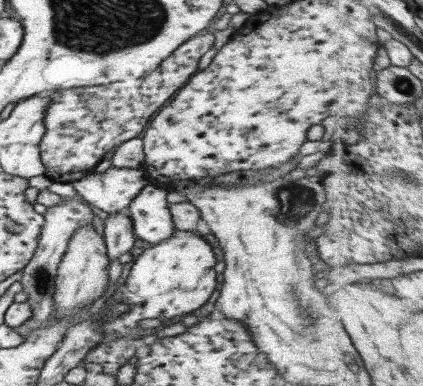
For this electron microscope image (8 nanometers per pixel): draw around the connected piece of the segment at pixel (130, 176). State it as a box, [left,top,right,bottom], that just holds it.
[72,167,150,214]

